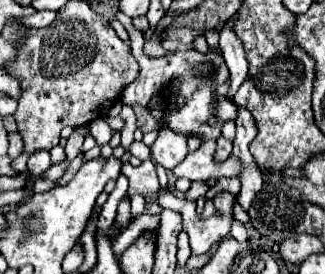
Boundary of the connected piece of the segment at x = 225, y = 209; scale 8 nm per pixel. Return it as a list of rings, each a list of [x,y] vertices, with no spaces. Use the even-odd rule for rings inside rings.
[[[159,192],[155,198],[155,202],[161,208],[171,208],[181,214],[182,227],[189,234],[189,244],[191,244],[193,256],[209,252],[223,238],[229,236],[229,230],[233,224],[233,212],[231,212],[233,200],[235,200],[235,196],[229,192],[215,194],[213,202],[217,208],[217,214],[213,214],[207,220],[201,220],[196,216],[196,202],[177,198],[171,192]]]

